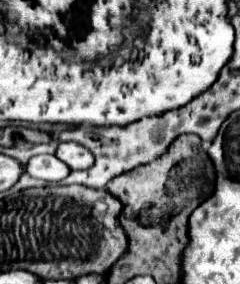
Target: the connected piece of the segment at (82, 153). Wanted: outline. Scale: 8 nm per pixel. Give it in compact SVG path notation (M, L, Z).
M60 142L56 156L60 156L60 160L66 162L72 170L84 170L94 164L92 152L88 152L88 148L84 148L84 146L72 144L72 142Z

